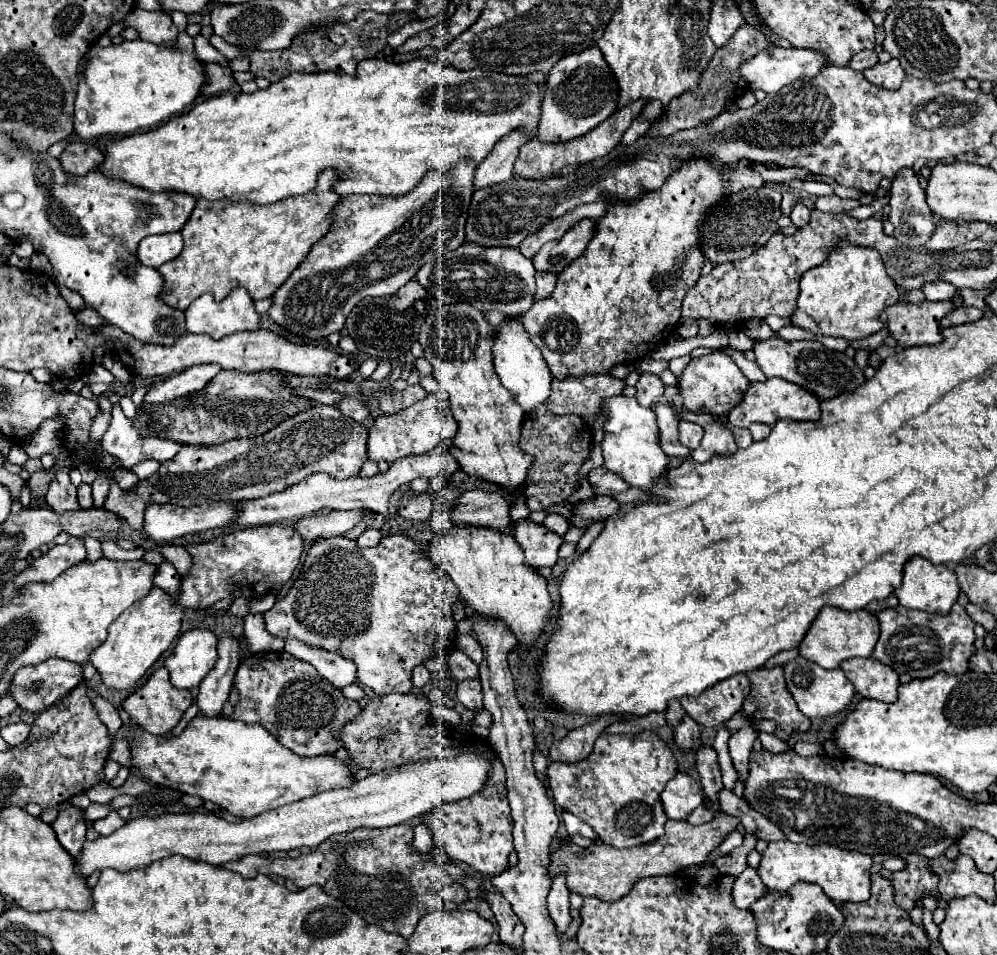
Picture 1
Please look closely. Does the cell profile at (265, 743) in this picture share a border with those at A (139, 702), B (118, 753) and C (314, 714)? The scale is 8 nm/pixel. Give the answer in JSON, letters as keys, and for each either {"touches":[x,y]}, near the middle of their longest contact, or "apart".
{"A":{"touches":[147,731]},"B":{"touches":[131,755]},"C":{"touches":[279,741]}}

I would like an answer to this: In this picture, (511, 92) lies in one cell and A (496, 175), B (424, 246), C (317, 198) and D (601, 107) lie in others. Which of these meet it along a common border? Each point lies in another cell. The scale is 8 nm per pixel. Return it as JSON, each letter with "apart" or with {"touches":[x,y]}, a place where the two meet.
{"A":{"touches":[498,142]},"B":{"touches":[415,186]},"C":{"touches":[282,199]},"D":{"touches":[541,112]}}

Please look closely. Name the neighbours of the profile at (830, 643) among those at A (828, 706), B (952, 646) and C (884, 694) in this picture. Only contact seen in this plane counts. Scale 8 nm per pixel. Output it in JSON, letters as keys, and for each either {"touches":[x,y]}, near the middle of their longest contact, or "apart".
{"A":{"touches":[817,663]},"B":{"touches":[879,633]},"C":{"touches":[854,657]}}

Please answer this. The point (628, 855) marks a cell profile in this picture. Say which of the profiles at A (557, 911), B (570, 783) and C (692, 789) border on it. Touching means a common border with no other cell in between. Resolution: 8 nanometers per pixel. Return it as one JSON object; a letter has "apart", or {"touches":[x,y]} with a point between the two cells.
{"A":{"touches":[565,881]},"B":{"touches":[635,846]},"C":{"touches":[677,819]}}

